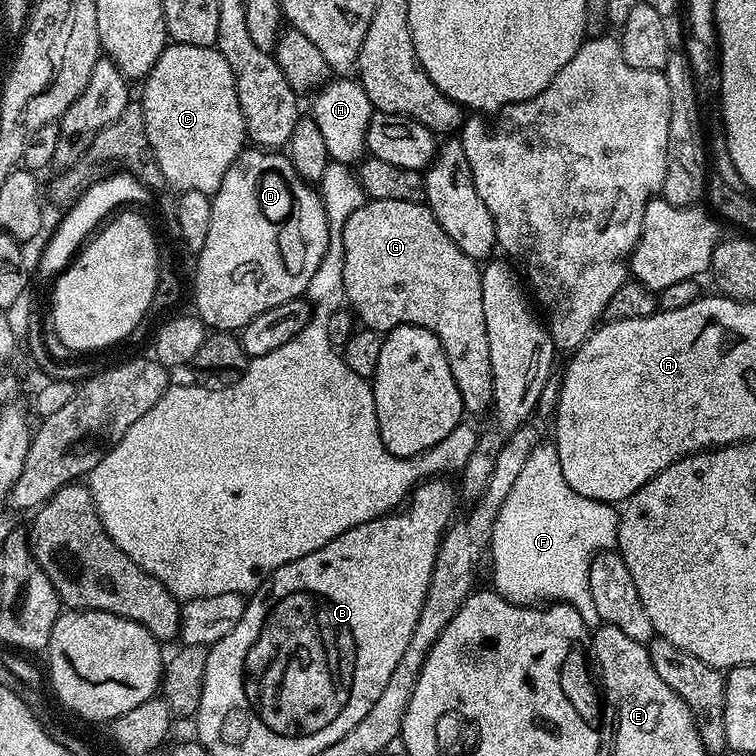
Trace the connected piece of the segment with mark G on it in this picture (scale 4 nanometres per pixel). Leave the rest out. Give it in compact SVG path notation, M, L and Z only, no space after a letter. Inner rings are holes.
M373 200L365 202L361 208L354 210L354 214L350 214L350 218L346 218L346 226L342 230L342 250L346 254L346 262L342 262L344 299L357 321L365 329L381 334L387 334L393 328L403 324L413 324L414 326L422 326L426 330L430 330L430 334L434 334L434 338L438 338L438 342L446 354L446 362L450 362L450 374L454 374L454 386L458 386L458 394L462 394L465 413L487 413L492 407L492 376L490 338L486 338L486 313L482 310L482 278L480 277L482 268L477 261L472 260L466 254L462 254L462 250L458 250L458 246L454 246L454 242L450 242L446 230L442 230L442 226L438 226L438 222L434 218L432 211L428 209L427 203L415 204L414 202L402 202L401 200Z

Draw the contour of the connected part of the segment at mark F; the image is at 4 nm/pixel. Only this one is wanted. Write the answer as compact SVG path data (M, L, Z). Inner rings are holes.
M541 442L530 454L522 474L514 481L514 488L506 494L502 510L492 527L492 580L495 591L504 596L511 604L535 605L537 602L559 602L574 606L582 614L585 629L592 630L601 623L598 606L594 606L594 594L590 594L588 571L592 557L601 550L616 548L620 513L611 504L580 496L564 481L562 462L558 462L555 443Z

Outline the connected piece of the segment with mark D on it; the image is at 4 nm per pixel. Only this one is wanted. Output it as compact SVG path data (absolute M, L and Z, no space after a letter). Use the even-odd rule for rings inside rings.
M245 147L230 170L226 170L222 186L212 196L206 246L202 246L195 257L195 315L217 332L243 330L258 314L266 314L266 310L274 310L274 306L282 306L282 302L301 299L307 293L310 278L314 278L314 270L318 270L327 245L328 223L320 193L300 177L292 165L291 155L280 150Z

